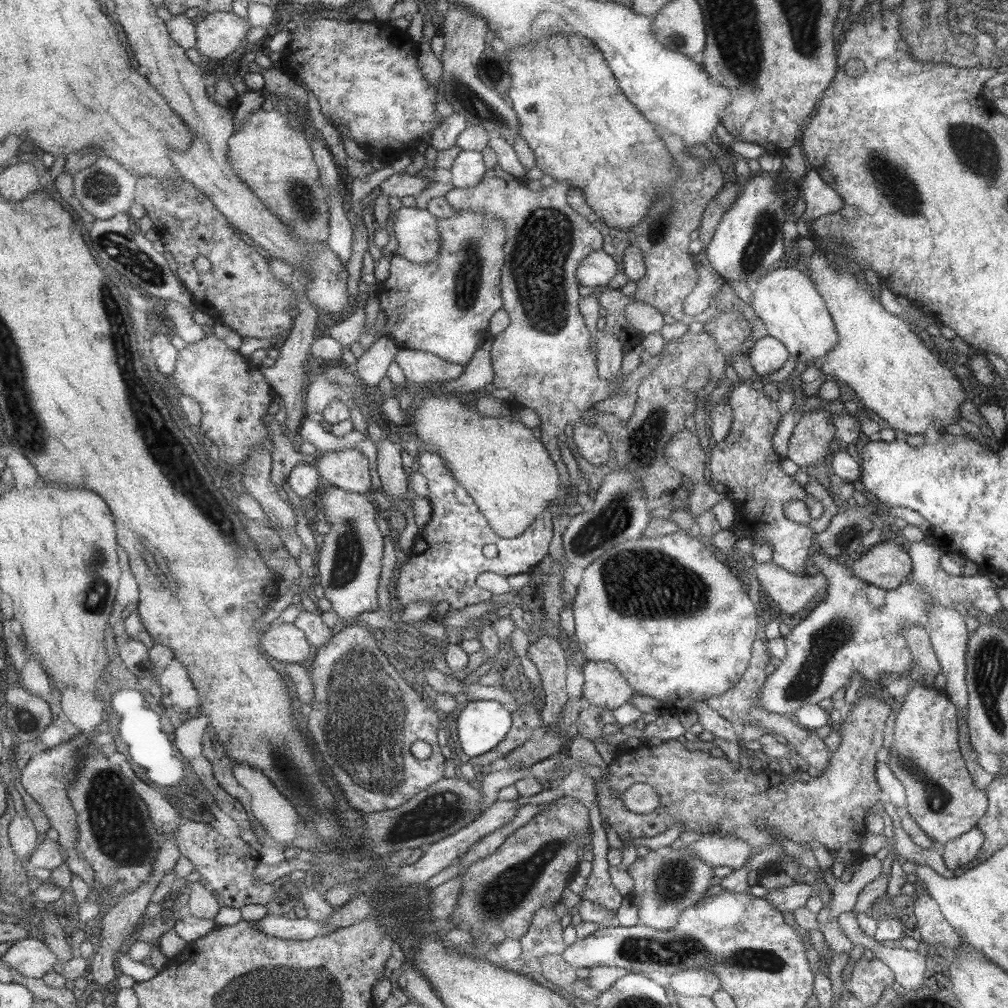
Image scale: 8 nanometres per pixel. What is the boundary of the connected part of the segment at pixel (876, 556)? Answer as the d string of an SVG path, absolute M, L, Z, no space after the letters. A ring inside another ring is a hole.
M891 539L879 541L863 553L861 560L849 565L857 578L882 587L882 590L895 590L911 572L908 553Z

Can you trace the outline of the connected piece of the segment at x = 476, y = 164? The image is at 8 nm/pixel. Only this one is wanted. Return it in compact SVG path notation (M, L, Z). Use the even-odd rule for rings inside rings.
M460 150L450 170L450 183L455 188L471 188L482 180L485 169L481 153Z

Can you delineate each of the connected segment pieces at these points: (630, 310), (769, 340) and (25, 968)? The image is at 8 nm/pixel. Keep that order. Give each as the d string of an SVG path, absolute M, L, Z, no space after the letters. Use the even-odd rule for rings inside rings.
M643 302L629 303L623 309L623 314L633 335L641 335L644 338L653 333L660 333L662 329L661 314Z
M771 336L759 338L747 354L755 376L765 378L777 372L787 360L789 354L779 341Z
M28 937L13 944L3 960L12 970L23 976L42 979L55 968L58 956L49 948L45 940Z

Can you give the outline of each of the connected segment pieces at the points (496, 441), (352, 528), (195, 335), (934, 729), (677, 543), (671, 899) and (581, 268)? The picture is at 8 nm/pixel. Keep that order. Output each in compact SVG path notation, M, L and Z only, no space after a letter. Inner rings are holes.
M441 394L425 399L408 419L408 426L421 438L425 448L437 451L458 483L470 494L478 509L486 517L495 535L503 539L514 539L533 522L539 513L553 504L559 496L557 467L553 466L550 454L545 452L537 438L531 436L529 428L519 421L508 421L501 417L480 417L473 403L463 405L457 396Z
M335 485L321 494L322 508L318 512L330 523L330 531L318 553L316 578L324 588L324 597L340 616L340 628L355 624L361 612L373 612L380 607L378 590L384 567L385 538L377 524L377 510L371 499L366 493L348 491Z
M161 299L161 302L164 304L167 316L171 318L170 321L174 325L173 329L176 331L176 335L186 344L195 344L206 338L205 328L193 320L193 314L189 314L180 302L173 299Z
M912 676L911 685L900 701L901 708L894 720L892 742L888 747L887 766L905 790L904 813L933 841L933 847L940 849L947 841L954 841L955 838L977 826L987 809L986 789L975 790L971 777L965 769L957 743L957 722L955 721L957 707L943 694L943 691L926 687L921 683L921 679Z
M685 532L656 536L655 538L645 538L641 536L633 540L616 544L608 551L601 554L589 566L582 570L582 577L574 593L572 593L572 615L574 618L574 636L576 637L579 650L587 661L609 662L616 666L625 677L626 682L633 687L635 694L650 696L662 703L662 711L668 710L673 714L679 714L691 708L692 702L706 701L712 696L726 693L733 688L746 672L747 665L750 664L750 652L753 648L754 640L757 638L755 628L757 628L757 614L753 602L747 598L747 594L741 590L741 582L731 576L729 568L725 568L721 562L713 558L713 554L701 544L701 540L693 540L685 536Z
M669 846L649 850L647 857L637 858L625 871L634 880L630 894L637 909L639 924L653 930L673 929L683 909L706 897L704 892L713 877L713 867L703 863L699 856L691 855L683 846L678 850L671 850Z
M599 249L594 253L589 253L577 268L579 284L595 288L607 284L617 272L617 264L611 255Z

